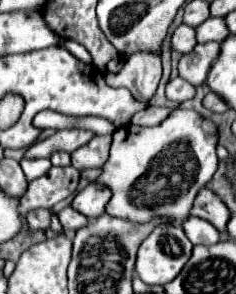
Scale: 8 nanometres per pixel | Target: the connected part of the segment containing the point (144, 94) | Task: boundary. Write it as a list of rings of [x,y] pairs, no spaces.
[[[135,53],[117,73],[105,73],[105,81],[113,87],[125,87],[137,101],[149,103],[161,79],[161,61],[153,53]]]

